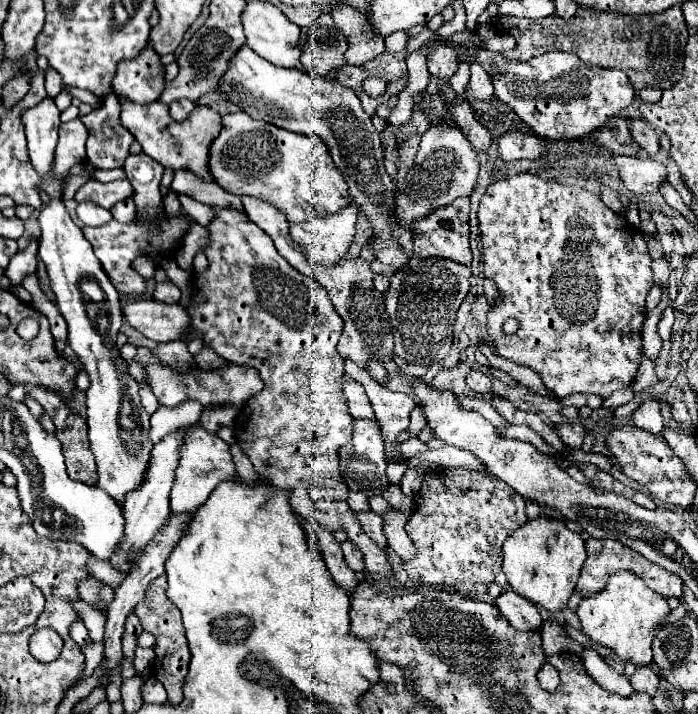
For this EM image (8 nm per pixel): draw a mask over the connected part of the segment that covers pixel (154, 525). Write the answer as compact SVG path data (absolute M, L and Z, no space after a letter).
M177 430L177 432L167 434L159 444L155 444L145 484L141 484L139 490L135 490L135 492L131 492L127 496L127 502L125 502L125 520L127 520L125 522L125 536L123 536L123 540L121 540L117 551L109 559L115 569L122 572L129 572L131 567L128 562L128 554L143 550L145 544L147 544L147 540L151 540L155 536L155 532L169 518L169 514L171 514L169 492L171 492L171 486L173 486L173 480L175 480L175 470L179 466L183 438L185 438L185 432Z

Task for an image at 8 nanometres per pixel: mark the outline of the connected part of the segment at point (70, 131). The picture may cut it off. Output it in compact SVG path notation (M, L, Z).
M79 118L59 126L59 142L55 150L55 174L67 176L73 164L81 164L85 160L85 142L87 142L87 128L81 124Z

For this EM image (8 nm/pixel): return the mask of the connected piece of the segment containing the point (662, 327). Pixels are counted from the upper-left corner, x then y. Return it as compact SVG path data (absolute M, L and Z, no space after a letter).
M667 306L665 308L665 312L663 312L663 316L661 316L661 320L659 320L659 336L663 338L663 340L669 340L671 338L671 326L673 326L673 310L671 310L671 306Z

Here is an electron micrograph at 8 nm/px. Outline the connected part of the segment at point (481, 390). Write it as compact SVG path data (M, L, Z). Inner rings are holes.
M471 370L467 376L465 376L465 384L475 392L475 394L491 394L493 388L491 388L491 378L479 370Z

